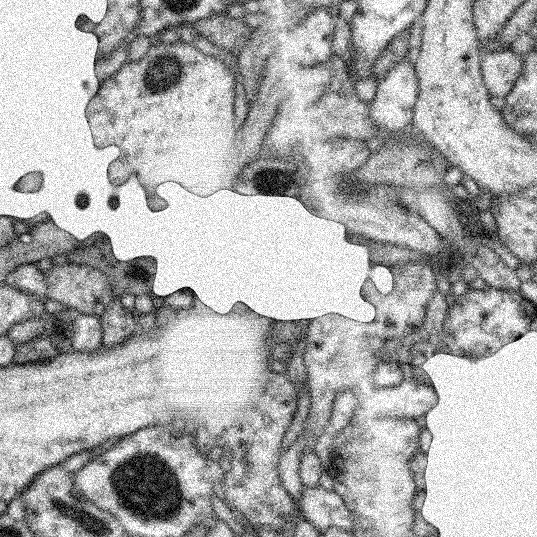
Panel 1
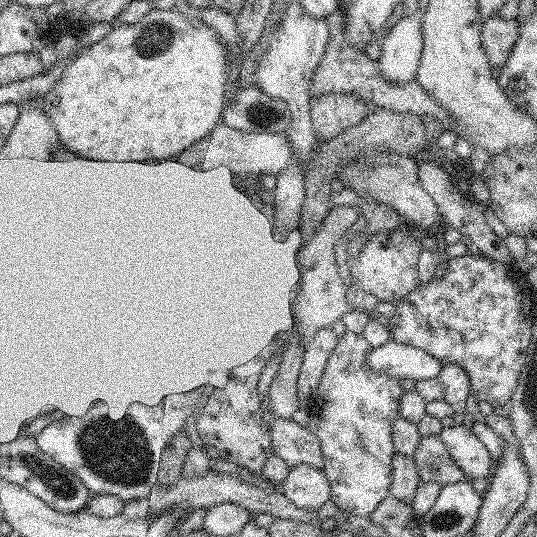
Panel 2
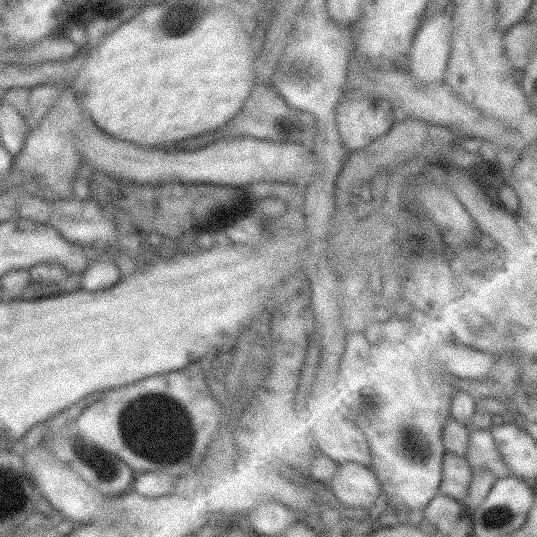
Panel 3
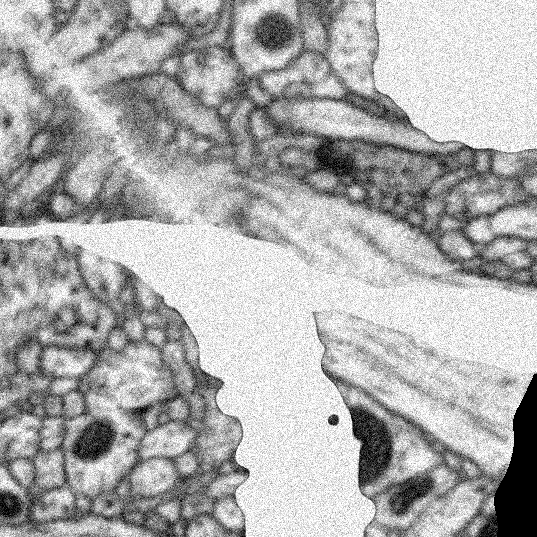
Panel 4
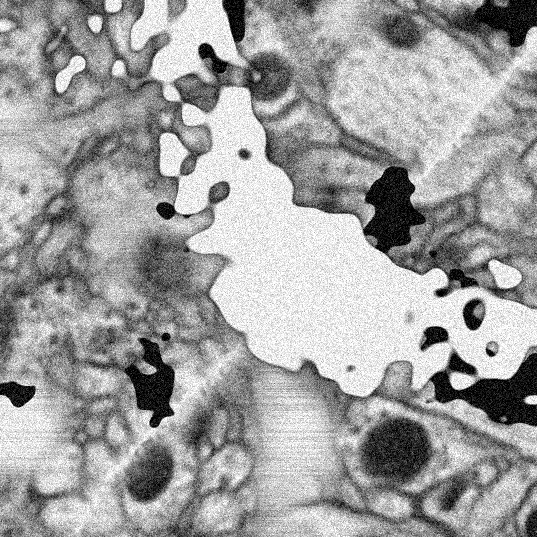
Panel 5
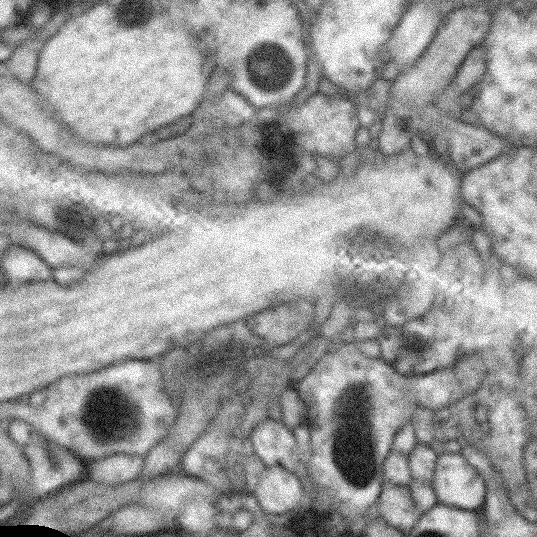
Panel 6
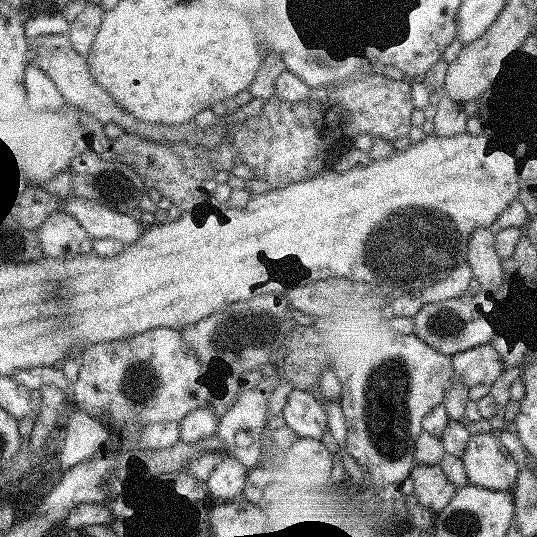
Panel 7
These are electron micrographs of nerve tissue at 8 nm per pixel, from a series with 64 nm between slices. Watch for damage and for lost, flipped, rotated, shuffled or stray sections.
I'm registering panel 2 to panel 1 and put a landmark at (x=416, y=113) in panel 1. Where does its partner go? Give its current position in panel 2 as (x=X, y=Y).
(x=417, y=75)

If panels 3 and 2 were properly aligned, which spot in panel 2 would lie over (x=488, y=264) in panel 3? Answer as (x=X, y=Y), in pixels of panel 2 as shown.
(x=454, y=255)

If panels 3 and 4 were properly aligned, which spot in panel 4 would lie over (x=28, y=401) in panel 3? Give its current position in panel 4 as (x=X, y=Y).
(x=483, y=442)

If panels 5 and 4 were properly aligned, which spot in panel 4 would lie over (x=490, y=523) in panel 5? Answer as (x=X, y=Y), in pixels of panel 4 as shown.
(x=443, y=531)

